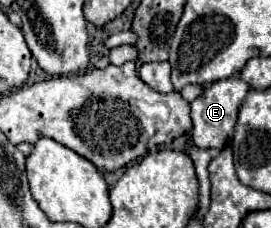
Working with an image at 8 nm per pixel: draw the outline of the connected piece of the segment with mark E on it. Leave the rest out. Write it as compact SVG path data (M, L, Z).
M230 77L230 79L222 79L212 83L210 89L206 89L194 103L192 103L192 139L196 143L196 147L200 149L224 149L234 135L234 125L236 125L236 117L238 117L238 109L240 103L244 101L244 95L250 91L250 85L244 83L238 77Z

